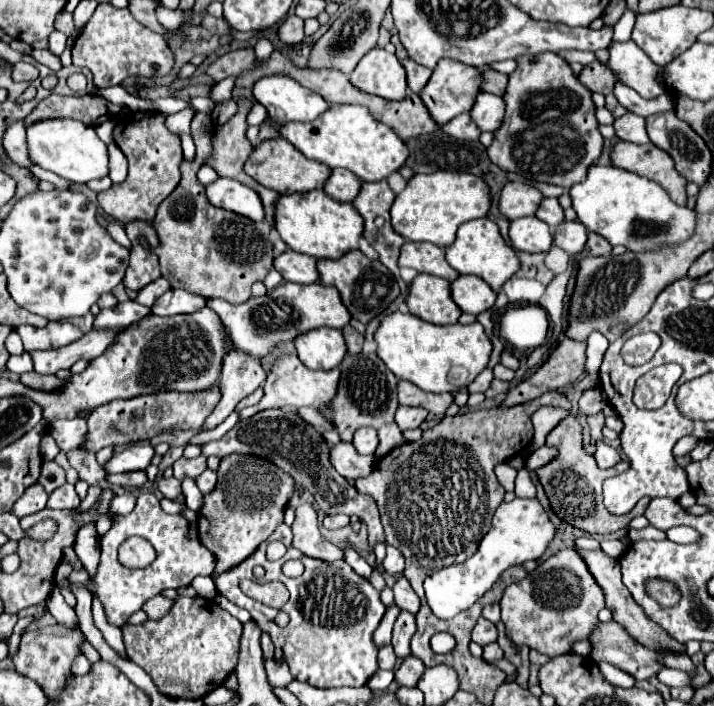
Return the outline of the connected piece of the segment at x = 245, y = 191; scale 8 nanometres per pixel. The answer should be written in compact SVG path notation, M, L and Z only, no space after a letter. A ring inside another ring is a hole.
M219 177L215 183L207 185L205 189L207 189L207 199L215 207L235 211L253 221L263 221L265 213L263 213L261 199L257 197L257 191L253 191L251 187L241 185L239 181L233 181L233 179Z

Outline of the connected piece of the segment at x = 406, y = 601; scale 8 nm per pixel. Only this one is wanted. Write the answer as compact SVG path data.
M399 577L397 583L393 585L393 593L395 593L395 603L399 609L405 609L405 611L411 611L411 613L417 613L419 611L419 597L415 595L413 587L409 585L407 577Z

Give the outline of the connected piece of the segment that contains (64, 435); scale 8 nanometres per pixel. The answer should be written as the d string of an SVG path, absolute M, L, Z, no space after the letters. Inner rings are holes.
M83 417L55 421L51 425L51 435L53 435L53 439L55 439L55 443L59 445L61 451L79 449L81 443L83 443L85 433L87 433L87 425L85 425Z

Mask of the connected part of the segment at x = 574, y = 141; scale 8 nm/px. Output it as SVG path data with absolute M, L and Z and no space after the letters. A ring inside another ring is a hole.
M525 55L517 63L519 67L509 75L509 85L503 95L507 103L503 125L495 131L495 139L487 149L489 159L501 169L529 181L561 187L573 187L585 181L587 169L603 151L591 91L581 85L569 63L559 55Z

